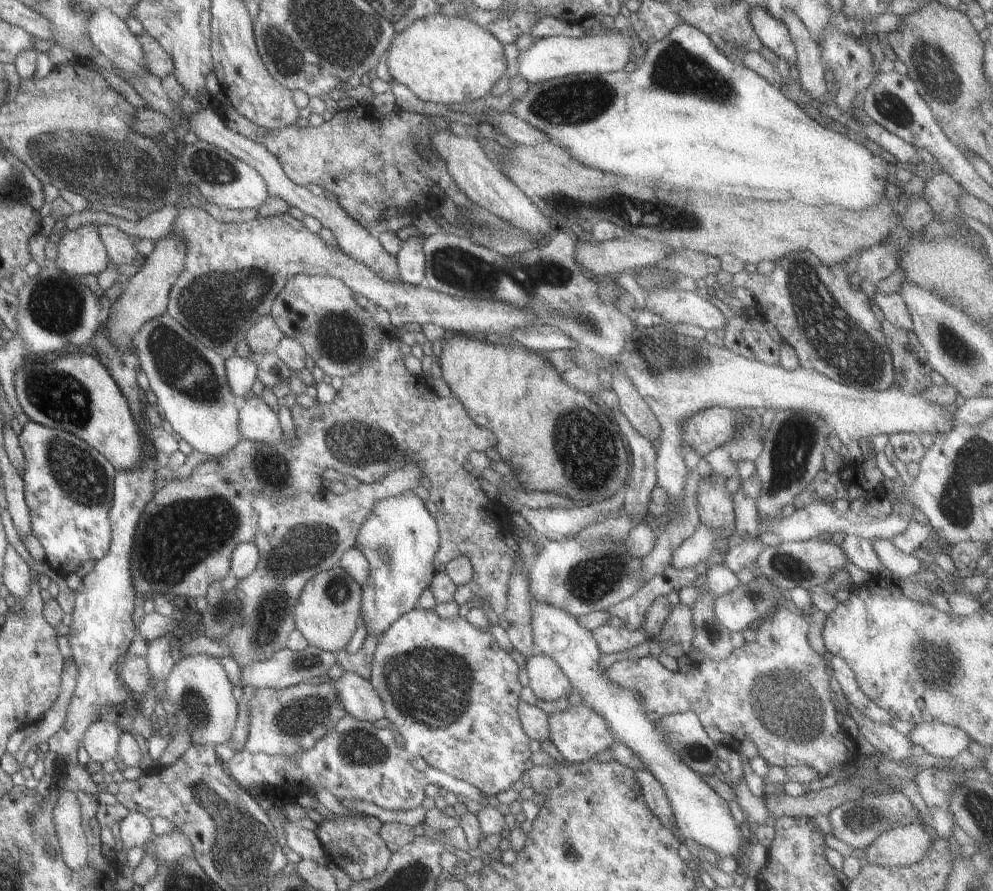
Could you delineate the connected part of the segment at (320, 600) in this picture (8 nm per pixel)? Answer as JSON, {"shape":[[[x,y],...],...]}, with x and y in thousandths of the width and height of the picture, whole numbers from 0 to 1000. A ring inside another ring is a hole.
{"shape":[[[341,635],[323,641],[307,653],[297,678],[295,678],[296,706],[311,724],[327,732],[338,732],[346,727],[363,699],[363,657]]]}

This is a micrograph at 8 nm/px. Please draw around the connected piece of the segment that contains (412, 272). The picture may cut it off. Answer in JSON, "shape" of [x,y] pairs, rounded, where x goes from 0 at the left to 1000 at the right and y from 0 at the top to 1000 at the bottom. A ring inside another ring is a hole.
{"shape":[[[414,265],[404,270],[402,281],[397,285],[399,305],[402,314],[413,320],[424,316],[427,309],[427,285],[425,274],[428,265]]]}

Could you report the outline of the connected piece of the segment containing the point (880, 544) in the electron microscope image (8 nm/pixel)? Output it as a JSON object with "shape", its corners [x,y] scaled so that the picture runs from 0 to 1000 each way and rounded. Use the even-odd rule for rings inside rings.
{"shape":[[[879,604],[877,608],[885,632],[897,643],[897,649],[903,650],[906,654],[914,652],[933,636],[921,622],[906,620],[895,606]]]}

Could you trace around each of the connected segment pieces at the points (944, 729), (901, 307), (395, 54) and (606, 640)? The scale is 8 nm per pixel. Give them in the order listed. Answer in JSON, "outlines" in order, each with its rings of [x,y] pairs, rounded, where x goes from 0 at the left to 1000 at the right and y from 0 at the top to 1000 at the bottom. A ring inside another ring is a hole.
{"outlines":[[[[926,811],[921,814],[913,826],[919,836],[926,837],[930,843],[940,850],[959,851],[965,848],[971,843],[975,843],[977,829],[966,817],[953,811]]],[[[881,329],[879,346],[886,358],[905,369],[918,371],[918,363],[910,338],[905,329],[896,330]]],[[[432,16],[397,37],[388,74],[395,93],[408,97],[418,110],[450,119],[492,107],[496,94],[507,85],[510,68],[507,49],[486,30],[457,16],[454,19]]],[[[606,700],[595,708],[595,716],[601,723],[604,735],[615,734],[615,732],[630,731],[633,734],[647,727],[652,719],[648,707],[633,709],[629,704],[613,703]]]]}

